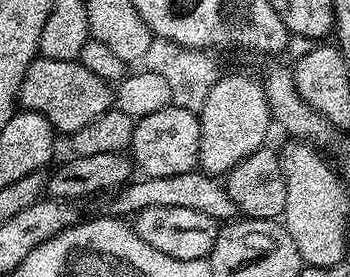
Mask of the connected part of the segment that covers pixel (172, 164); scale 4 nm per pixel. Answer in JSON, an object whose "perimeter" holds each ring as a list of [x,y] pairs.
{"perimeter":[[[173,104],[137,119],[128,147],[132,161],[147,178],[180,176],[198,166],[200,152],[199,115]]]}

